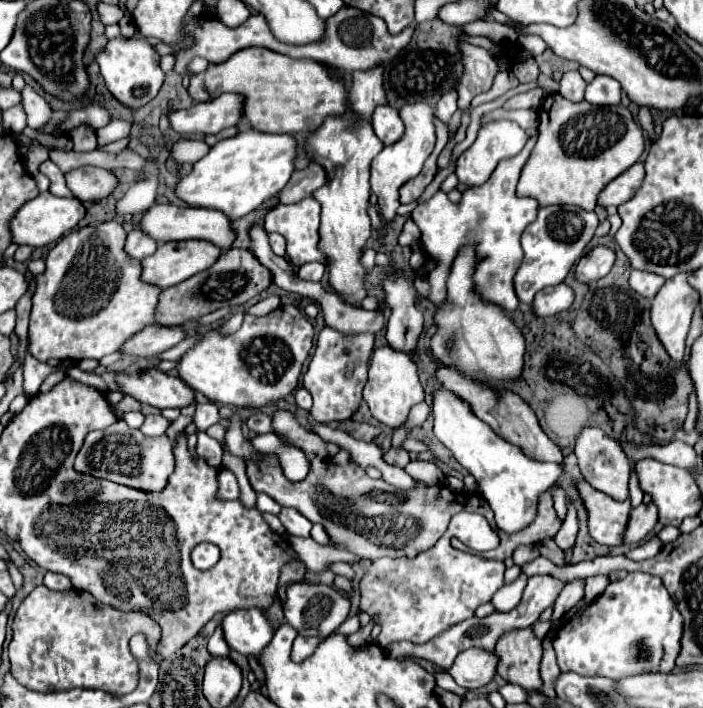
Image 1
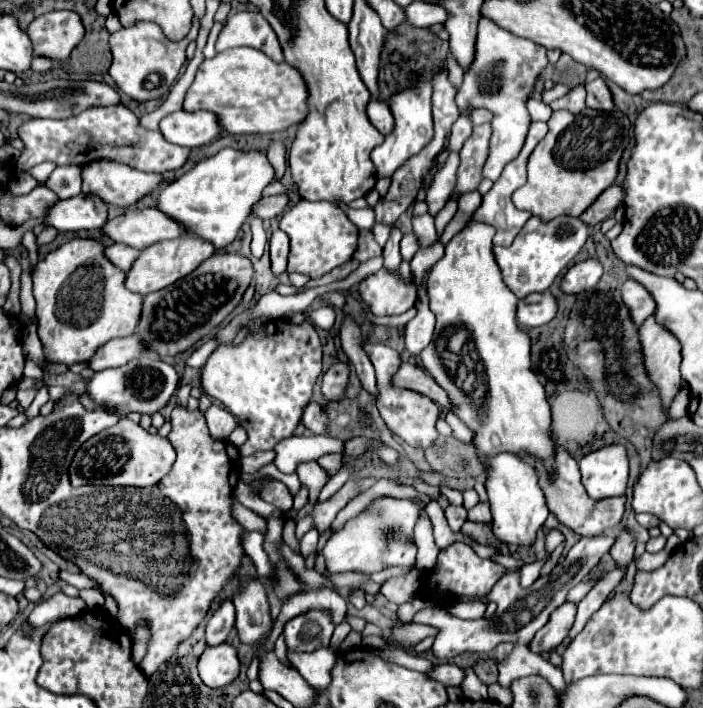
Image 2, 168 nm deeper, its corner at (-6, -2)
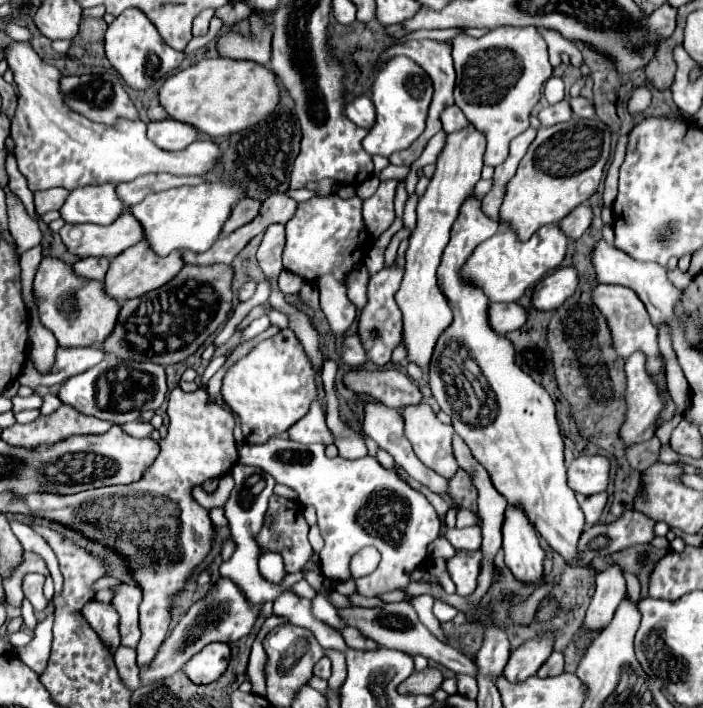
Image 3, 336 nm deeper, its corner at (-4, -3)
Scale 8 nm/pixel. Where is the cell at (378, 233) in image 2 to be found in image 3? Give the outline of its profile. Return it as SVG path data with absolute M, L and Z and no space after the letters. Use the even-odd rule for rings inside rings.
M400 183L400 185L398 185L398 191L396 191L396 203L394 203L394 207L396 207L396 217L402 217L402 215L404 215L404 205L406 205L406 201L408 201L406 189L404 189L404 183Z

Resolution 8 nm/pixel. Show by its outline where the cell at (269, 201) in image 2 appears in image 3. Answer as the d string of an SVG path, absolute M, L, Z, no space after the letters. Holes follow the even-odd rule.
M246 197L242 201L238 201L232 209L232 215L230 219L226 221L224 229L222 229L222 235L228 235L232 231L236 231L238 227L250 223L256 215L258 215L258 209L262 207L262 201L260 199L252 199L252 197Z

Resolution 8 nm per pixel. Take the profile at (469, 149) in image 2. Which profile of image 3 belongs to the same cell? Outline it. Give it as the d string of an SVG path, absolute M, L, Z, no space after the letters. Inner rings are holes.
M470 125L462 131L450 133L444 151L438 157L436 173L416 207L418 223L410 235L410 247L406 251L406 265L404 265L404 281L396 293L396 303L404 313L404 341L408 349L408 361L418 363L424 371L428 369L440 333L452 323L452 311L448 299L442 295L436 283L436 269L440 265L444 247L448 245L450 229L460 213L462 203L466 201L466 197L472 195L476 183L480 181L484 151L486 151L486 137L476 127Z

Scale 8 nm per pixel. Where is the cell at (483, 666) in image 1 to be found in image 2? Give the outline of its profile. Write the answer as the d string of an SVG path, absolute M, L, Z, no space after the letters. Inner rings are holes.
M436 664L428 674L430 680L436 680L440 684L448 686L460 686L462 678L464 678L464 668L458 668L454 664Z

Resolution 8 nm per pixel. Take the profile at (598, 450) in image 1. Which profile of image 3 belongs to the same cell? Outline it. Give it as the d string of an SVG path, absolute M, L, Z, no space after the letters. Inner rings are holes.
M602 455L578 457L568 467L568 485L572 491L586 497L602 493L610 483L610 459Z

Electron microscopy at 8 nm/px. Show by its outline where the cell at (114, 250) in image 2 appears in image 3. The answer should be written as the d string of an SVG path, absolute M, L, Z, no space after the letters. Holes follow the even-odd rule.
M90 257L90 259L80 259L78 263L74 263L74 271L88 279L104 279L108 265L110 265L108 257Z

